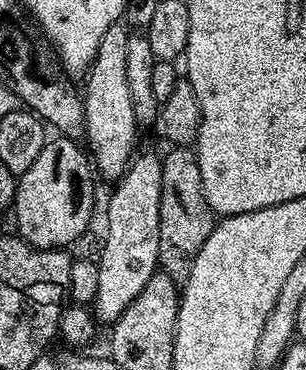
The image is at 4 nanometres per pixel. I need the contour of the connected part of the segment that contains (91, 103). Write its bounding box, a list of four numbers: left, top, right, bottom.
[83,23,138,182]

